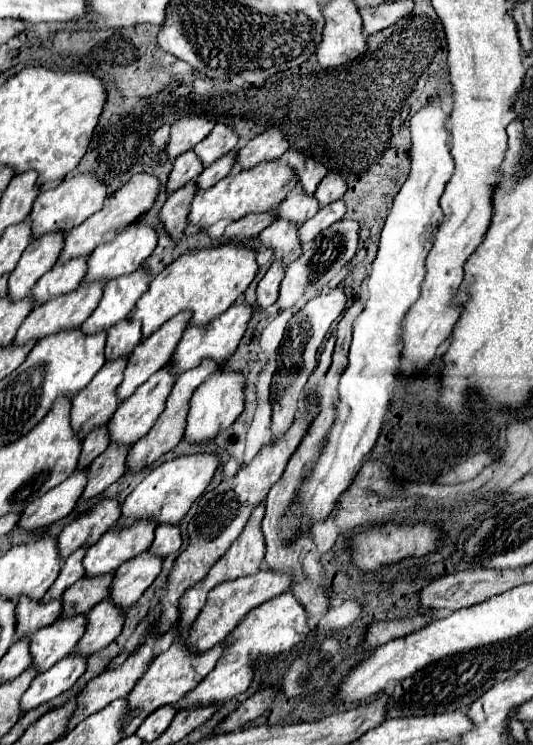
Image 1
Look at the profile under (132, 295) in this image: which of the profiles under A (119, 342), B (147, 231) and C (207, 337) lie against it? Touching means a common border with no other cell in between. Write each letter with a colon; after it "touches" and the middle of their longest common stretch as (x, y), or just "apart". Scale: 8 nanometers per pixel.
A: touches (117, 322)
B: touches (125, 274)
C: apart

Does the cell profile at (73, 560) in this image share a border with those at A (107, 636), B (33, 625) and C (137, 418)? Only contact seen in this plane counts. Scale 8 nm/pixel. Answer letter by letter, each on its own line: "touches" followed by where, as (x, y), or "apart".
A: apart
B: touches (51, 600)
C: apart

